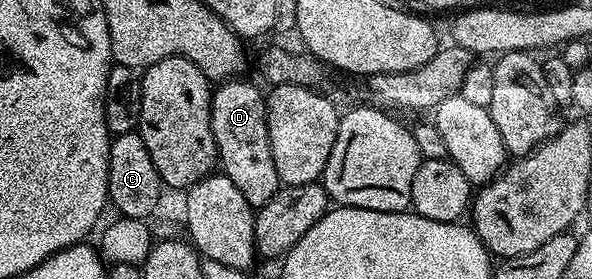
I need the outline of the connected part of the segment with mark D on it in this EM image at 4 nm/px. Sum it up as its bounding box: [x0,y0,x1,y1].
[210,79,280,207]

